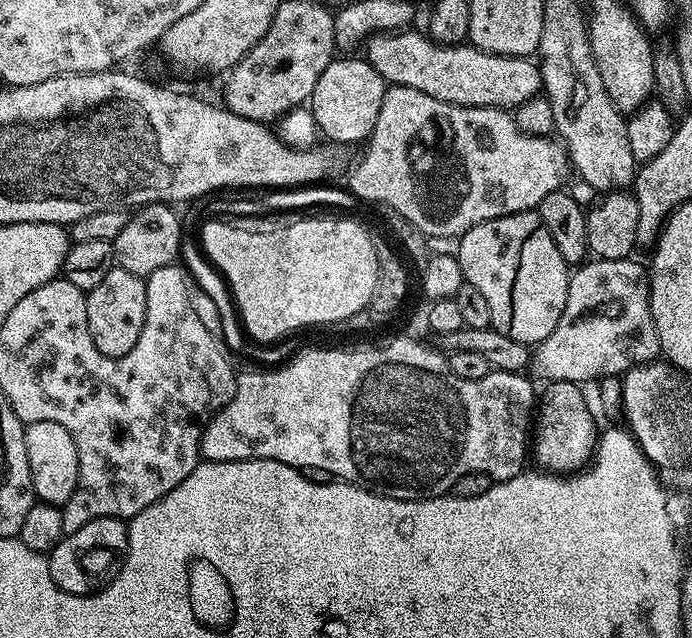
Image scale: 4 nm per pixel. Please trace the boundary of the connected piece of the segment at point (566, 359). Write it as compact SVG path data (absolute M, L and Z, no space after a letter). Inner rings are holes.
M636 258L627 260L589 259L568 277L566 306L554 334L535 345L530 356L531 371L536 371L544 382L569 380L571 384L587 385L587 380L599 381L605 376L619 377L639 364L653 363L661 355L660 339L652 321L650 276Z

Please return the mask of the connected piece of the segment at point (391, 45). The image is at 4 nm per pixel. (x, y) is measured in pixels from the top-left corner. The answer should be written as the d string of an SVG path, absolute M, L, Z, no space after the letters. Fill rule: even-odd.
M401 30L399 32L378 32L366 41L366 59L378 70L378 74L389 85L410 86L410 90L422 90L430 98L438 98L447 104L460 104L463 108L503 108L514 110L522 102L541 95L540 65L526 56L503 56L473 48L471 43L437 44L423 31Z

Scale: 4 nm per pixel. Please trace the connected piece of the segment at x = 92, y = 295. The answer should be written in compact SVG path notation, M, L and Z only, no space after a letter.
M113 266L86 294L86 322L94 345L101 354L117 360L136 351L138 334L146 322L146 280L145 277L130 274L130 270Z

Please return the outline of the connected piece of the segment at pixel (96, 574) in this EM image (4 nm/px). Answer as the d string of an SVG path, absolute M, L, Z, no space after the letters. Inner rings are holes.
M94 518L94 522L86 522L82 530L67 533L50 551L48 569L52 581L70 594L91 596L99 592L118 574L129 539L127 523L118 518Z

